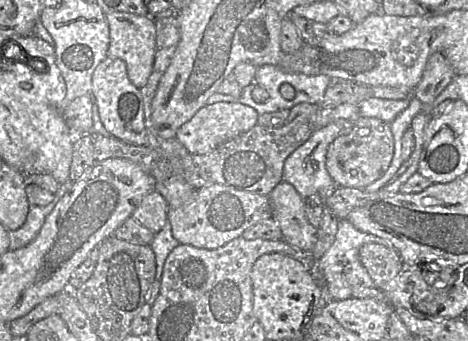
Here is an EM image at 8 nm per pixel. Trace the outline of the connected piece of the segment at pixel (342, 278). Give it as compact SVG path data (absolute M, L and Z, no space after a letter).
M346 218L338 221L338 229L335 239L323 256L316 260L309 268L313 277L322 288L328 292L330 299L334 301L347 300L351 298L368 299L375 298L381 290L374 287L373 280L362 265L359 258L359 249L368 243L378 243L389 246L389 242L356 229Z

